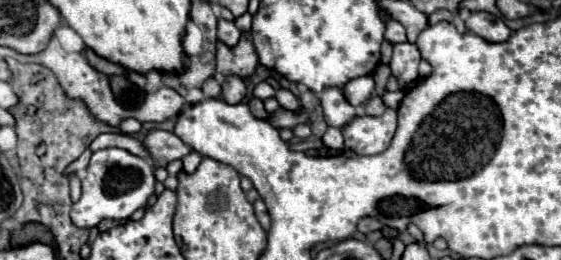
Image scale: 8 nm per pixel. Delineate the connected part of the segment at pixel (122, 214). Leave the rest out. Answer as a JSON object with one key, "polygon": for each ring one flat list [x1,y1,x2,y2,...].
{"polygon":[[121,148,97,150,87,166,87,176,81,180,83,194,71,208,71,220,79,228,95,228,105,218,129,218,135,210,147,204,153,194,153,168,145,158,133,156]]}

